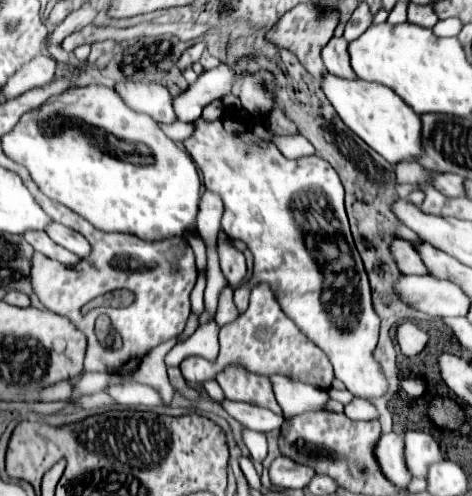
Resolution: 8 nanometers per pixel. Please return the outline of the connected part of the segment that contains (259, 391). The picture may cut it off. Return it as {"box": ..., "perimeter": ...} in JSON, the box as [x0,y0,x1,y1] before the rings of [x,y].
{"box":[215,364,283,414],"perimeter":[[[229,364],[223,372],[219,372],[215,376],[215,380],[219,382],[219,386],[227,398],[251,402],[251,404],[269,408],[275,414],[283,414],[281,406],[275,400],[273,386],[267,376],[253,374],[239,364]]]}

